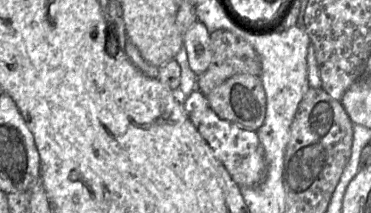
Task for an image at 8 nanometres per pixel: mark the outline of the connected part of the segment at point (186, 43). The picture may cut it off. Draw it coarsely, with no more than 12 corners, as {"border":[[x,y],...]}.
{"border":[[197,21],[183,36],[191,70],[212,60],[211,33]]}

